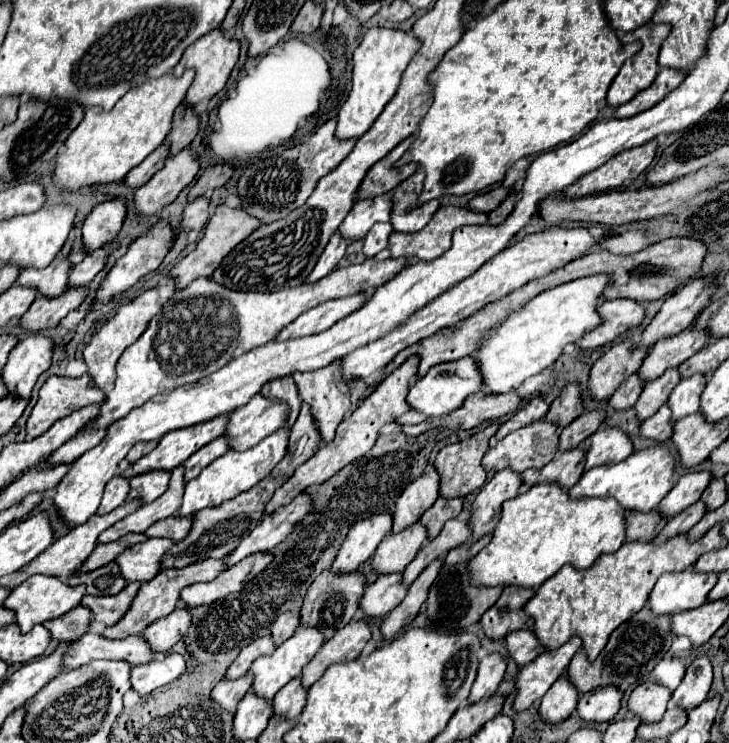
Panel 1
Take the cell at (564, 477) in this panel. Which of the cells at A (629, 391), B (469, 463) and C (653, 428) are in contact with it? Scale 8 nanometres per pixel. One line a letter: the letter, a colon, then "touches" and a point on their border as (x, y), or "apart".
A: apart
B: apart
C: apart

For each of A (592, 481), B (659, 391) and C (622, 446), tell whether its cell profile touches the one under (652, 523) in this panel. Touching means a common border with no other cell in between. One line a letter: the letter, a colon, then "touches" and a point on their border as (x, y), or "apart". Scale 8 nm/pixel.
A: touches (640, 511)
B: apart
C: apart

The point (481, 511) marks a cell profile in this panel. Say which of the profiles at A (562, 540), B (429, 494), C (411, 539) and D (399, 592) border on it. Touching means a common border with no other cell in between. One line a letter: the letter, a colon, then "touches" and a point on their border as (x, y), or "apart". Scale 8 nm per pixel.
A: touches (501, 508)
B: apart
C: apart
D: apart

